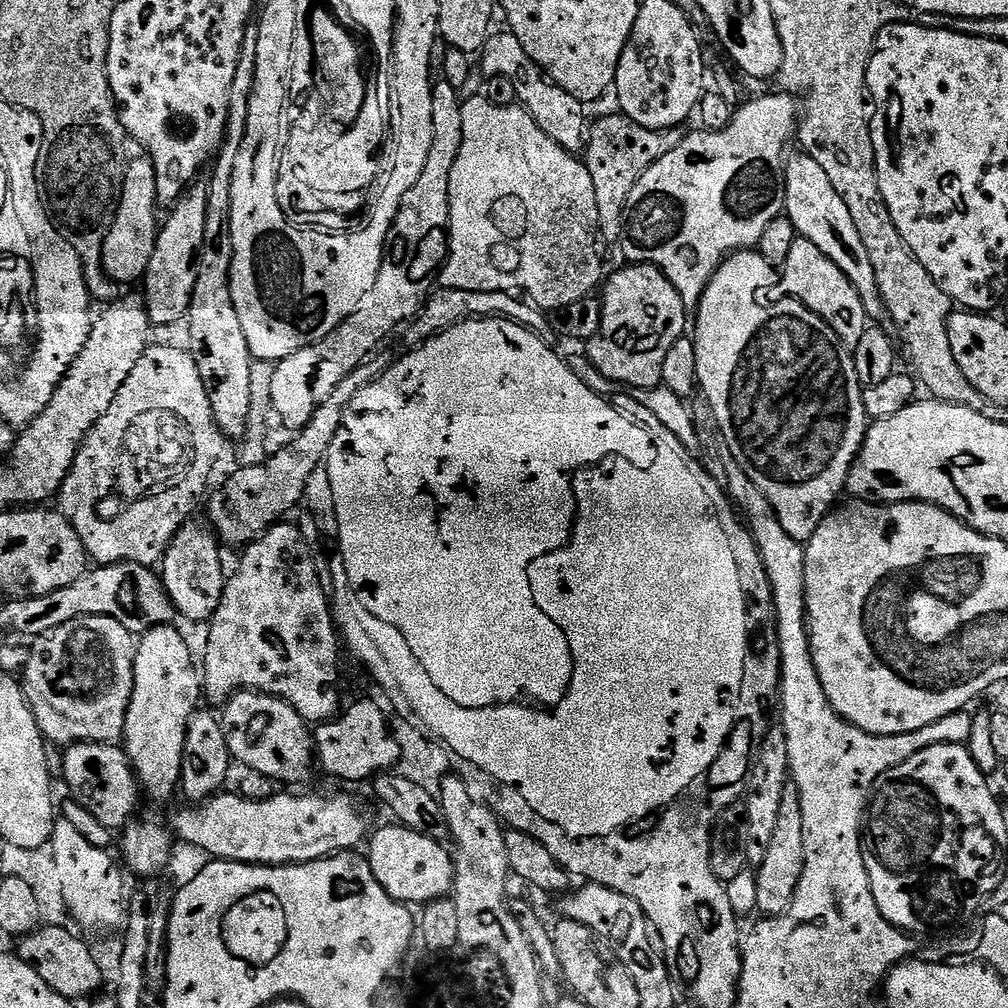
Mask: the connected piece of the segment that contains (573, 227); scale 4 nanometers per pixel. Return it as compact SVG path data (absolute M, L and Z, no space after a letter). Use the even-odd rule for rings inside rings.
M477 94L462 103L462 150L458 150L458 162L450 170L450 214L448 215L448 259L438 273L440 288L454 290L474 290L480 296L508 296L512 304L532 305L540 312L554 314L567 311L567 308L579 300L587 300L597 291L601 283L600 252L596 249L598 241L598 221L596 219L596 199L594 198L593 179L590 170L579 155L562 150L554 138L542 134L542 126L526 109L513 106L494 106L483 95Z

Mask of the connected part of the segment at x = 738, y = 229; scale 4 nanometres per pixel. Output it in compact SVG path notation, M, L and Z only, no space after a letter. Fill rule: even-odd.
M792 94L779 95L760 96L757 100L750 101L749 104L741 103L733 111L732 121L730 126L726 126L726 130L721 132L699 130L700 132L694 133L693 136L691 134L685 135L683 142L674 150L670 150L670 154L658 158L658 162L654 162L654 166L650 166L650 170L646 170L646 174L642 174L642 178L638 178L634 190L630 190L630 198L624 207L622 221L624 233L620 236L618 247L624 251L625 261L634 264L655 264L660 269L661 274L672 283L674 290L678 290L685 309L692 310L699 305L706 286L714 278L714 274L720 269L720 265L732 253L755 249L759 245L763 232L766 231L766 226L770 226L770 222L774 222L774 218L778 218L784 212L784 162L786 153L789 151L788 143L791 140L793 143L798 132L798 100Z

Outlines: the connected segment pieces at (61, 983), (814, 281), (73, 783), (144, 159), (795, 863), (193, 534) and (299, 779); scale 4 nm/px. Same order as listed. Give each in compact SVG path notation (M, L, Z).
M41 926L19 941L20 956L23 963L36 969L36 972L50 986L52 992L65 996L69 1002L76 1002L83 996L92 998L101 991L100 968L92 957L92 952L76 936L67 932L67 927Z
M798 238L790 250L790 258L786 258L782 269L782 284L789 297L801 300L818 318L826 322L826 326L835 334L837 341L845 349L855 350L864 331L870 327L866 310L862 306L862 298L858 298L858 290L850 286L850 278L814 246L814 242Z
M69 744L63 752L64 780L69 794L81 804L79 807L94 814L109 830L123 829L137 815L136 803L142 800L128 753L112 744Z
M140 154L137 160L127 161L118 214L114 218L114 226L110 226L106 234L106 242L100 255L100 267L117 285L132 284L135 280L136 283L143 281L158 235L156 208L158 209L158 182L154 166L147 155Z
M789 782L782 790L778 823L774 835L770 838L770 847L766 849L766 858L755 869L758 882L756 906L765 917L780 916L792 905L794 894L798 890L798 882L804 873L805 858L806 850L802 838L802 802L798 794L798 786Z
M189 522L179 528L164 549L162 561L164 589L168 592L175 615L201 626L207 625L218 610L226 583L226 571L220 561L221 545L217 537L207 527L204 528L199 528L196 522Z
M237 690L228 697L223 705L222 723L226 734L226 746L237 765L245 764L249 773L268 776L277 785L304 784L312 776L314 768L314 736L308 721L301 718L284 700L277 696L265 696L258 692Z

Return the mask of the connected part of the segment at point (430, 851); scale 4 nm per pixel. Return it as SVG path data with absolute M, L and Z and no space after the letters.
M391 824L371 835L366 859L374 872L375 880L392 898L406 905L425 906L445 899L455 885L455 861L444 850L445 845L399 824Z

